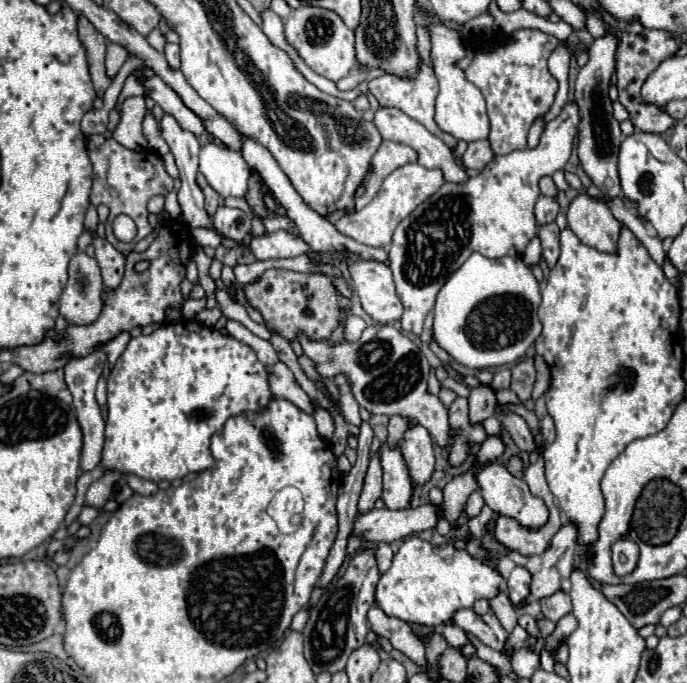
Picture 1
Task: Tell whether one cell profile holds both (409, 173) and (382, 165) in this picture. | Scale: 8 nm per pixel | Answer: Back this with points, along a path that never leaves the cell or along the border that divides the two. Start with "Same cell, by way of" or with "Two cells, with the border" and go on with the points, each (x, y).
Two cells, with the border (353, 211), (360, 211), (364, 206), (367, 206), (378, 193), (382, 182), (396, 168), (400, 168), (404, 164), (417, 163)

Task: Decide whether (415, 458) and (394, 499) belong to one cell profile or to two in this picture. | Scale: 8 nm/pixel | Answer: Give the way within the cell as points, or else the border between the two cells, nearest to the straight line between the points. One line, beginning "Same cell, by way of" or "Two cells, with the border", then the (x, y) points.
Two cells, with the border (399, 448), (401, 450), (402, 456), (404, 457), (404, 460), (406, 461), (406, 466), (408, 467), (410, 480), (412, 481), (412, 484), (415, 487)

